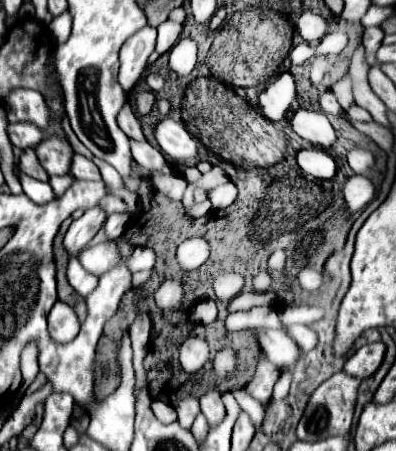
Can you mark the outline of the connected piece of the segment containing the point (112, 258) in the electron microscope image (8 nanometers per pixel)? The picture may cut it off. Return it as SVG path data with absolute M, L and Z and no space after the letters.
M104 241L104 243L88 245L86 249L82 249L82 253L78 255L78 261L86 271L94 275L102 275L112 267L120 265L122 255L118 253L118 245L114 241Z

